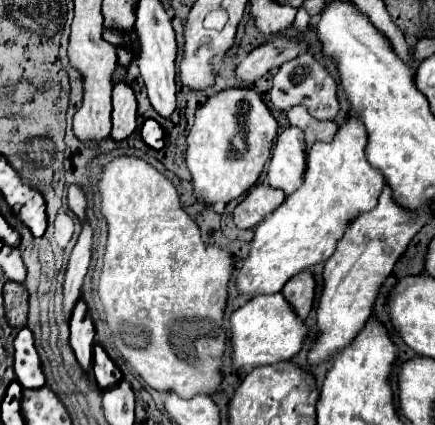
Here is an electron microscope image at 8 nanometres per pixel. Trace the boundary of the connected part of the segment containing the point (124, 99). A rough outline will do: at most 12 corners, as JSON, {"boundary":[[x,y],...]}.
{"boundary":[[126,81],[114,83],[112,137],[136,127],[138,101]]}

